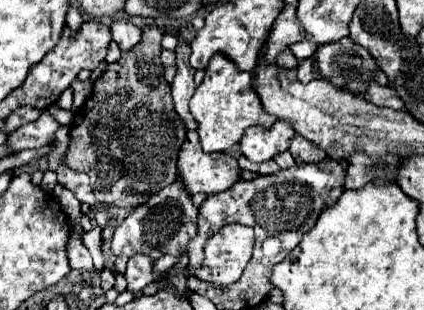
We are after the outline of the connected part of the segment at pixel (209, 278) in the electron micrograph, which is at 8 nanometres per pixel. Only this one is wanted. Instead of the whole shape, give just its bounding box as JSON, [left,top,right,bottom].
[193,224,255,286]

